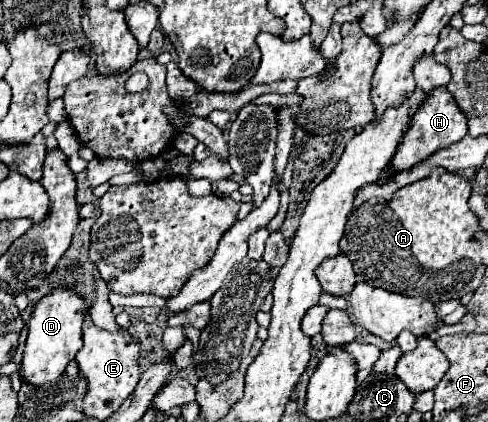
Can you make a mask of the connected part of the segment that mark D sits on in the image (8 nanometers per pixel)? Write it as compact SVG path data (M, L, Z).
M59 287L47 293L33 309L29 321L29 335L25 341L25 351L21 359L21 377L25 383L39 387L43 383L55 381L69 361L75 359L77 351L81 349L81 327L85 321L83 301L73 291Z

